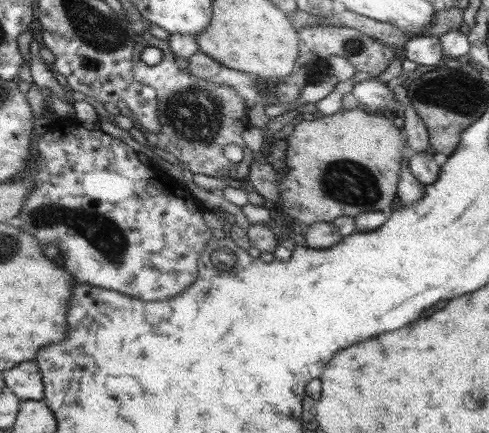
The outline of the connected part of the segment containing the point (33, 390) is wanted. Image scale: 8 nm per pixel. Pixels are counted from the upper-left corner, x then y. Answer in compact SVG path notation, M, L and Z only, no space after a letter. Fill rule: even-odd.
M34 361L21 362L1 373L5 387L9 387L18 399L41 401L45 396L42 373Z

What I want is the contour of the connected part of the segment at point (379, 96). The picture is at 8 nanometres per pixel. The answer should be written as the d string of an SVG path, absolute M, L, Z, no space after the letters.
M375 78L357 82L350 93L358 102L359 108L367 112L379 111L388 115L397 108L390 88L379 83Z

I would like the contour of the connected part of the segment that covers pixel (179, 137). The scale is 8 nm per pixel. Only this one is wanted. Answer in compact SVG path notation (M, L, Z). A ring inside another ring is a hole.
M142 26L137 29L137 32L140 36L141 48L143 48L143 46L144 48L145 46L153 46L154 48L159 48L159 51L161 51L161 60L153 66L147 66L147 64L143 64L143 62L139 60L137 53L135 53L137 45L133 46L131 76L133 76L133 80L136 82L149 86L155 91L159 121L158 131L153 133L153 140L151 140L151 133L149 134L149 131L145 132L145 129L141 125L137 126L137 130L142 132L144 138L149 138L149 140L153 142L153 147L163 150L163 152L167 152L171 154L171 156L175 156L175 158L177 158L179 162L182 162L192 174L205 174L205 176L220 178L220 170L222 170L222 172L226 172L228 178L245 181L248 175L249 163L255 154L251 153L249 149L246 148L241 136L241 133L248 126L245 118L246 107L244 98L241 98L239 93L236 93L236 91L233 90L233 88L229 88L229 86L213 84L213 82L195 78L187 69L181 70L181 68L175 65L175 61L173 60L174 54L171 53L165 41L155 39L151 36L150 32ZM228 144L237 145L241 149L243 153L241 161L237 163L231 162L223 156L223 148Z

